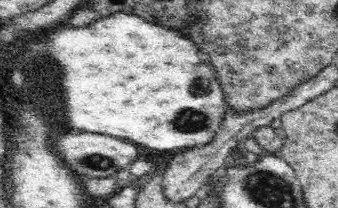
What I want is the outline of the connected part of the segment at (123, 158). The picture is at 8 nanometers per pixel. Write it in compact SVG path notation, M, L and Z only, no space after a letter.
M61 134L55 140L55 150L63 160L69 164L71 170L85 174L89 177L110 177L112 174L121 174L127 169L127 165L139 158L139 148L133 144L127 144L123 140L115 140L105 134Z

